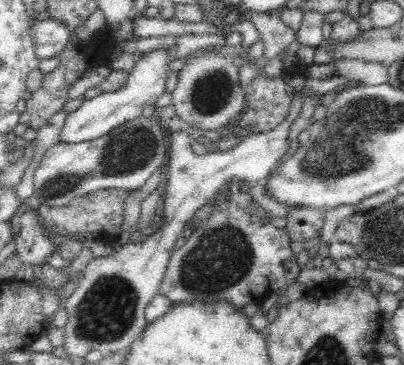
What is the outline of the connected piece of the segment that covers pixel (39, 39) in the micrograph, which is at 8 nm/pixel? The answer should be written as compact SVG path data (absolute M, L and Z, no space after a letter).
M52 18L32 23L32 38L36 56L40 60L61 55L70 40L68 27Z

